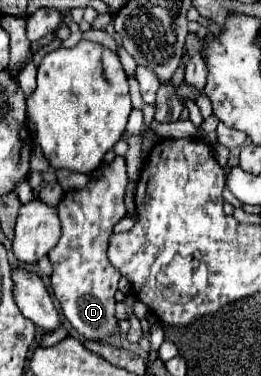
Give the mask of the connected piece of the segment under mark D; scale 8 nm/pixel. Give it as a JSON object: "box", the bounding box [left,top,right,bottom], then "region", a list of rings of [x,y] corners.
{"box":[48,156,128,340],"region":[[[116,156],[114,162],[108,168],[104,168],[102,178],[90,180],[82,190],[66,192],[64,198],[60,200],[60,204],[58,204],[58,218],[62,222],[62,236],[60,236],[58,244],[54,246],[54,250],[50,250],[50,254],[48,254],[48,258],[54,266],[50,282],[52,282],[52,292],[54,292],[56,300],[60,302],[60,308],[62,308],[64,316],[68,318],[68,322],[78,330],[78,334],[84,340],[108,340],[118,332],[118,320],[116,320],[116,314],[114,314],[114,308],[116,308],[114,294],[118,290],[120,274],[110,264],[108,256],[106,256],[106,250],[108,250],[108,240],[112,236],[112,228],[126,214],[126,208],[124,208],[126,186],[128,186],[126,160],[124,160],[124,156]]]}

